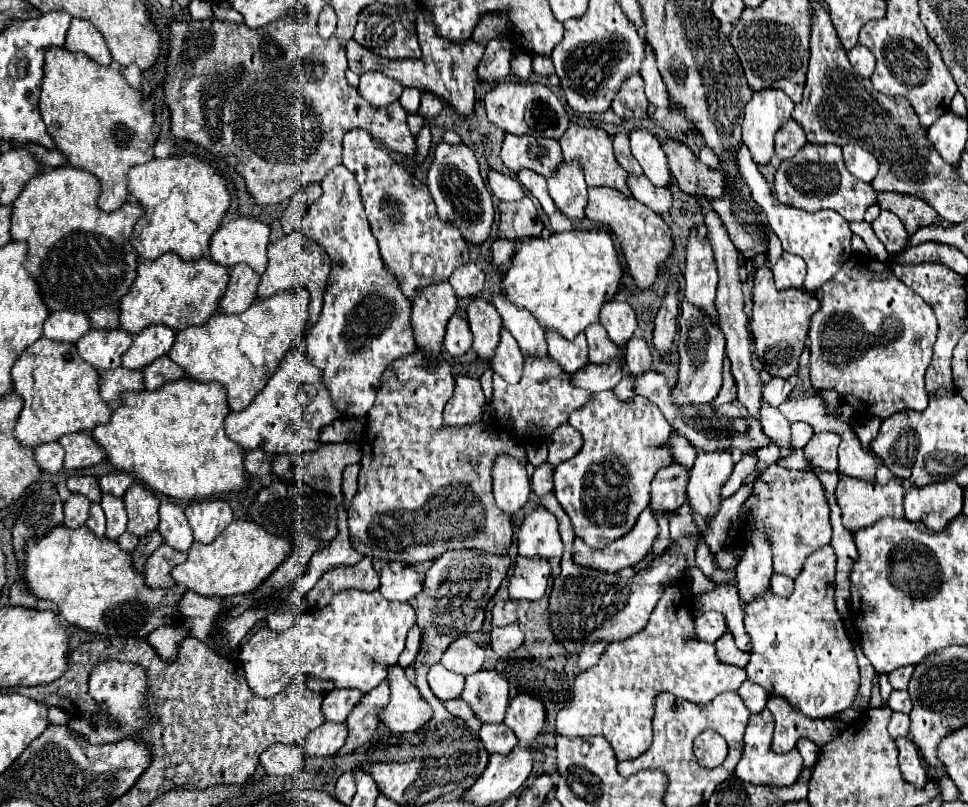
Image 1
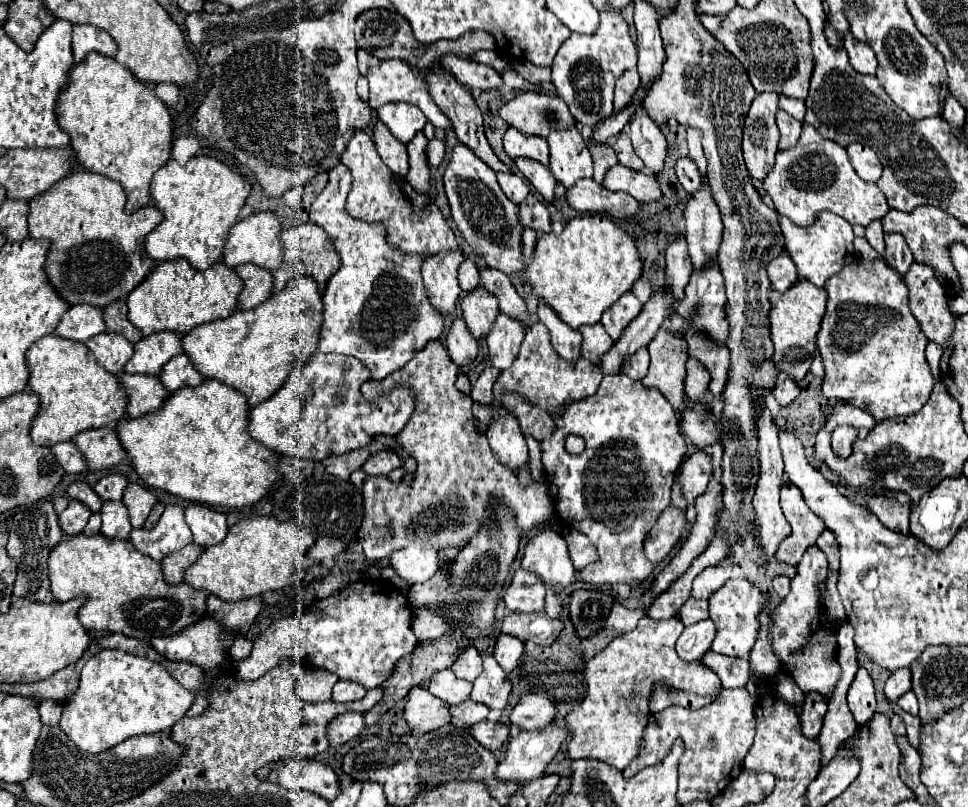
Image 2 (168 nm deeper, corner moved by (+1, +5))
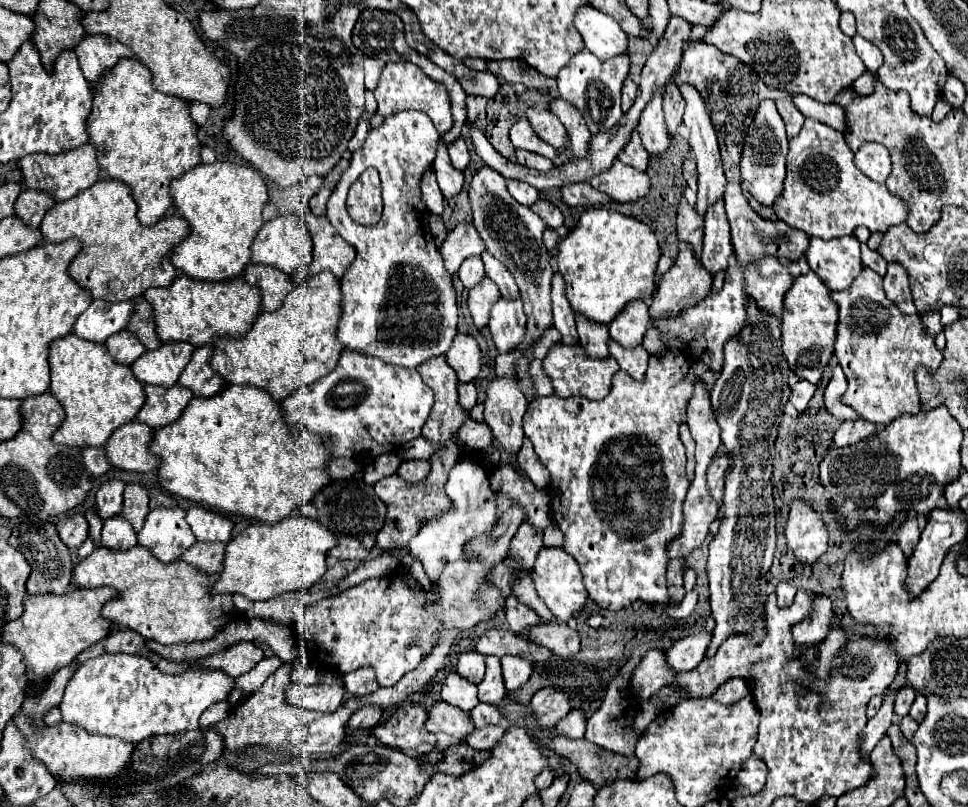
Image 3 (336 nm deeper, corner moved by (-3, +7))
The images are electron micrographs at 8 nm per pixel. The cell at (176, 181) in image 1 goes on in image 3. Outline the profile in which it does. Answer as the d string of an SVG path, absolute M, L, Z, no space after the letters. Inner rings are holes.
M201 163L189 173L183 173L179 179L171 181L171 191L177 211L189 221L191 227L191 235L173 249L171 263L191 279L201 281L227 281L243 275L243 269L251 263L251 243L263 225L261 211L267 203L267 185L263 177L255 169L237 163Z

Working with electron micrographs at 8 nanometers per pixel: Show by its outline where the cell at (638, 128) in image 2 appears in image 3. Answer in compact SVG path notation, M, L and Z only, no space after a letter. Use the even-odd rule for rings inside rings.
M659 89L651 101L647 103L647 107L641 113L637 131L641 135L643 147L647 149L647 153L651 155L659 155L663 151L667 151L669 147L669 135L667 135L667 125L663 119L663 109L661 109L661 101L663 101L663 93L665 89Z

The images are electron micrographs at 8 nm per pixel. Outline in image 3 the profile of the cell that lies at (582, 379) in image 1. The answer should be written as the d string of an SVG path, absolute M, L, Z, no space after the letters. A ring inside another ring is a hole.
M681 243L675 263L671 265L669 271L663 273L663 277L659 281L659 287L653 295L653 305L649 309L651 319L663 317L665 313L667 315L677 315L679 311L693 307L695 303L699 303L703 297L707 297L711 293L711 287L713 287L713 275L707 273L707 269L703 269L701 261L693 255L693 249L687 243Z

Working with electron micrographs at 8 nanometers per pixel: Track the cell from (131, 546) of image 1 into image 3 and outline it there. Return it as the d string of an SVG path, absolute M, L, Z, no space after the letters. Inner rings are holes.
M181 507L153 509L145 519L143 529L137 533L137 539L139 545L147 547L161 563L173 563L181 559L183 551L197 541L185 521L185 511Z

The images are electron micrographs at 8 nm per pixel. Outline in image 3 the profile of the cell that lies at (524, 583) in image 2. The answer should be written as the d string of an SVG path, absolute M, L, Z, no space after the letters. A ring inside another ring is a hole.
M507 597L507 623L509 623L509 631L523 637L527 633L529 627L535 627L541 623L541 619L537 617L537 613L529 607L525 607L523 603L519 603L515 597Z

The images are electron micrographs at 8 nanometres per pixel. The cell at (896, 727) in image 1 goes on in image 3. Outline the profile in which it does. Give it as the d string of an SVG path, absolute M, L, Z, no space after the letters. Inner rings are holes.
M907 715L907 717L903 717L903 719L901 719L901 723L899 723L899 727L901 727L901 733L903 733L903 735L905 735L905 737L907 737L909 741L911 741L919 725L917 725L917 721L915 721L915 719L911 719L911 717Z

